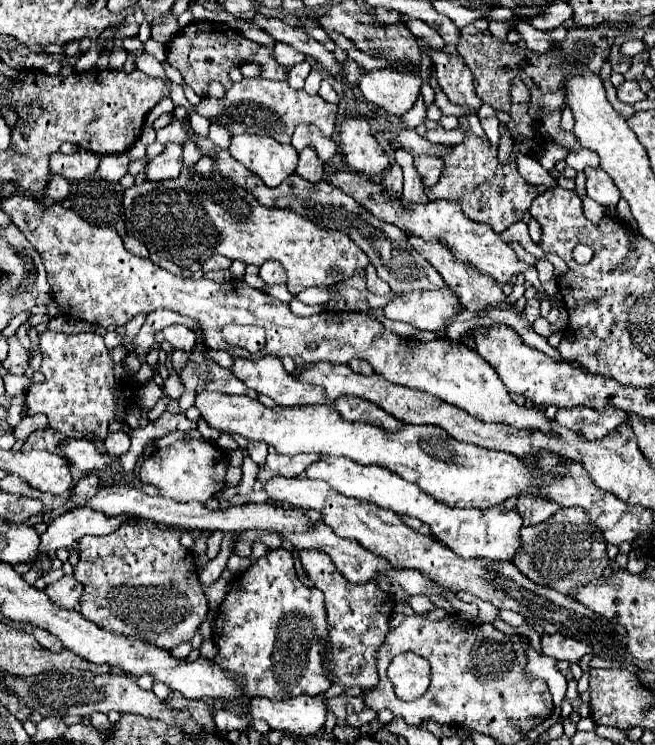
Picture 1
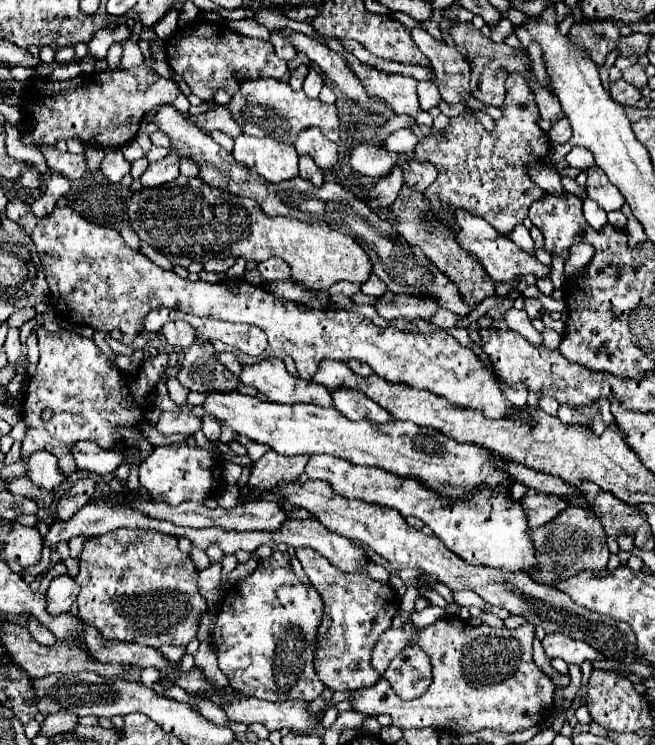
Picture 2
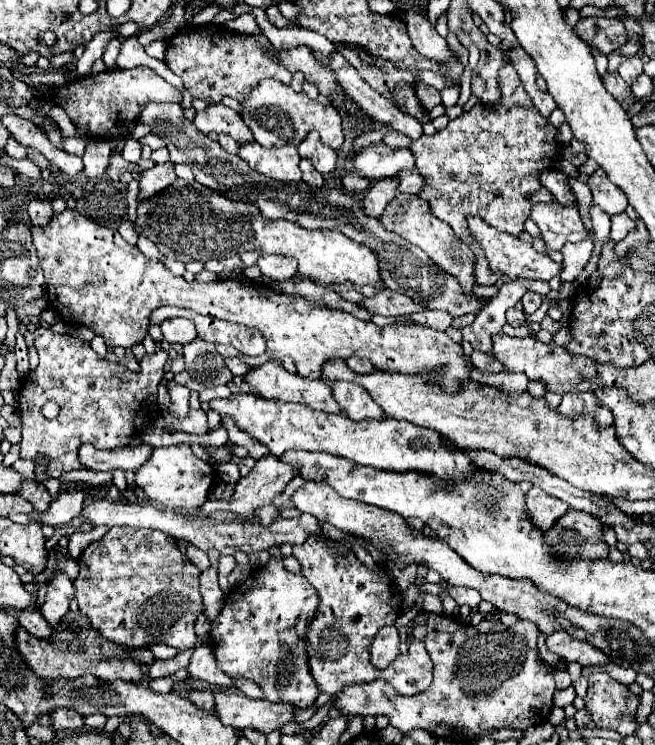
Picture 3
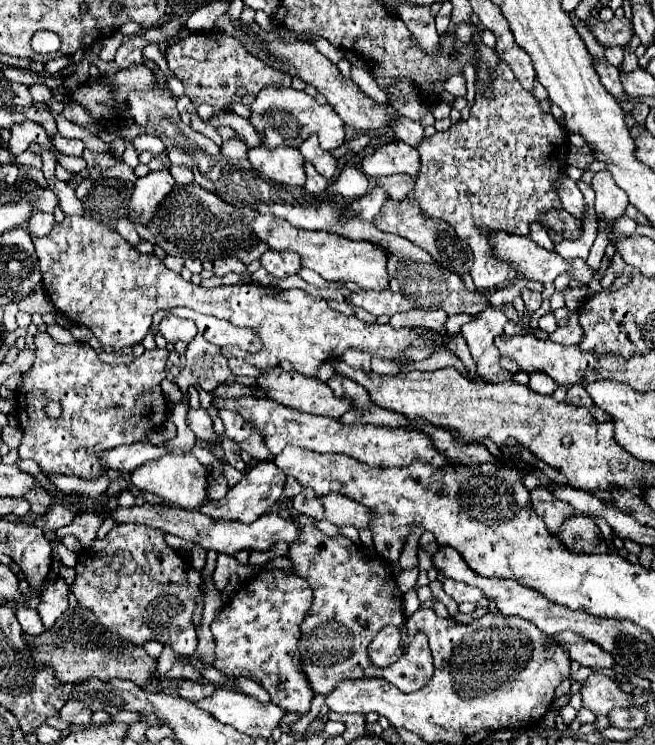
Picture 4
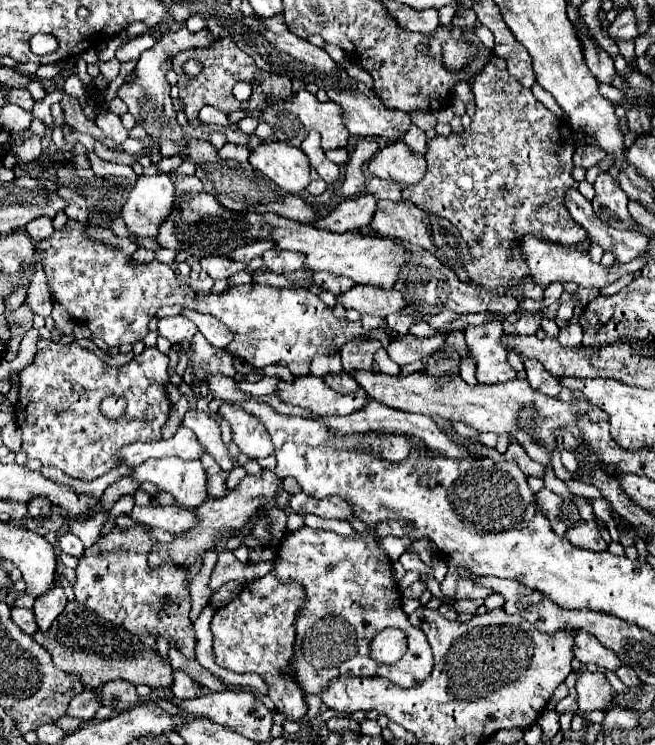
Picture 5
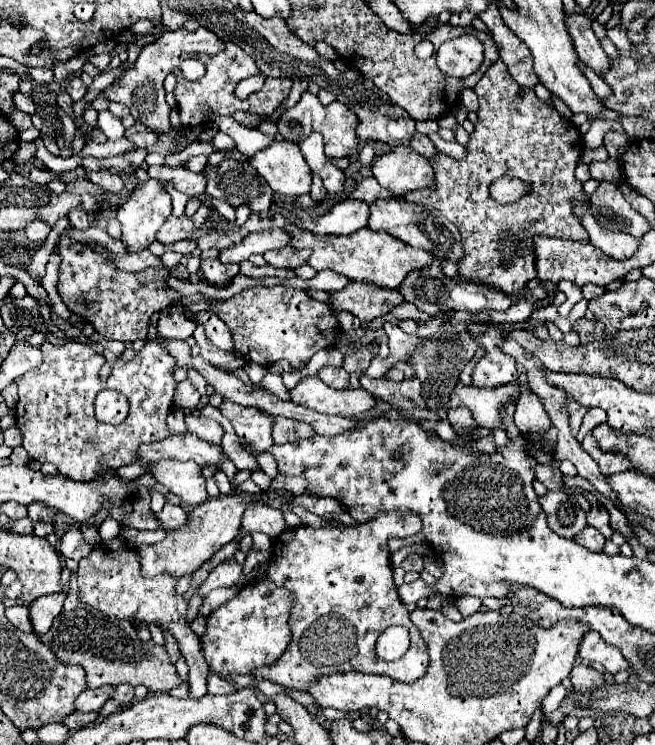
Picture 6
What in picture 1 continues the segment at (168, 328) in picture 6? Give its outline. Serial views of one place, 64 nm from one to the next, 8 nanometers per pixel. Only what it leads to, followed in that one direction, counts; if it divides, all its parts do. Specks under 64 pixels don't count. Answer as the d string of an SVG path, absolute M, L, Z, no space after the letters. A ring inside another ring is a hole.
M168 326L162 330L164 340L174 348L174 350L184 350L184 352L192 352L194 342L196 342L196 334L188 328L188 326Z

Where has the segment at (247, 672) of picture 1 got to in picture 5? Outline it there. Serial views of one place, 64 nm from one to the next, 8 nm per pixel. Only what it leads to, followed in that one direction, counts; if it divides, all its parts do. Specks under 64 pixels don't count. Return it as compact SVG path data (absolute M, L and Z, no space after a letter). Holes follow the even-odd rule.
M270 572L246 584L230 604L218 608L210 624L214 634L216 664L236 674L254 672L262 676L268 684L268 694L276 710L280 714L286 714L290 720L304 718L308 710L306 694L290 670L290 662L294 656L296 618L304 602L306 594L298 582L282 584L276 574Z

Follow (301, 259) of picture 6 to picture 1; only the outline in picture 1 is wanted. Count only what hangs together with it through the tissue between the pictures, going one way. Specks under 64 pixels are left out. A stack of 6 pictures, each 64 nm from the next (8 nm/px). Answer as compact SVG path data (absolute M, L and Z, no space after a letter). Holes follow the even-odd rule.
M274 260L270 262L264 262L260 266L260 278L268 284L268 286L274 286L274 284L284 284L284 268L280 268L280 264L276 264Z

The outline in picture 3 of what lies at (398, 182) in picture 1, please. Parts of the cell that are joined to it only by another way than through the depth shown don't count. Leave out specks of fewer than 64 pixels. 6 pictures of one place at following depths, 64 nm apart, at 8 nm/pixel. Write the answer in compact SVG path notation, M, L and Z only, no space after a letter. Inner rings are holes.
M392 176L392 178L382 178L378 180L364 196L362 204L364 204L364 212L368 216L374 216L374 218L380 218L386 204L394 200L396 196L396 188L398 188L398 176Z

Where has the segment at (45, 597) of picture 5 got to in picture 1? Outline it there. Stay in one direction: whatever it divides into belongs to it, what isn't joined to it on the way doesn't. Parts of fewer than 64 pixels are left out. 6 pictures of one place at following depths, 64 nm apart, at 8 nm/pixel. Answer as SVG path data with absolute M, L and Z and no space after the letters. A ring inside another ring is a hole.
M64 576L62 580L50 584L44 590L50 600L60 608L74 608L80 602L80 594L84 592L84 586L80 586L72 576Z

